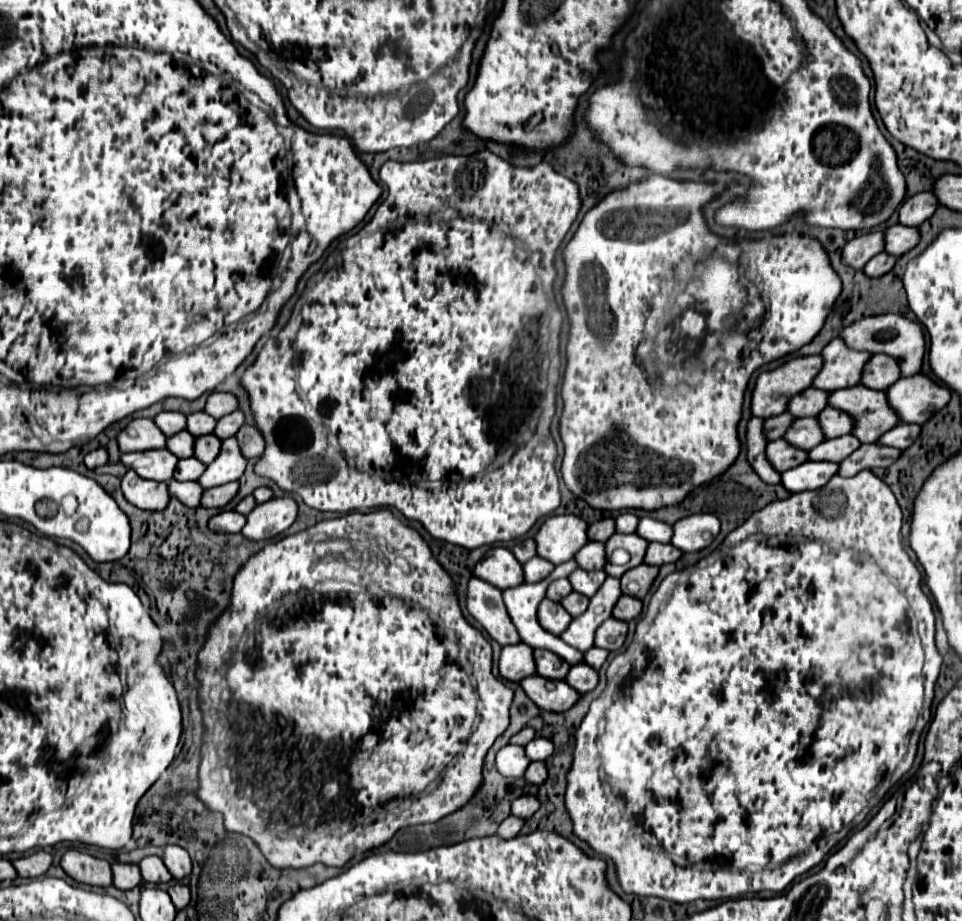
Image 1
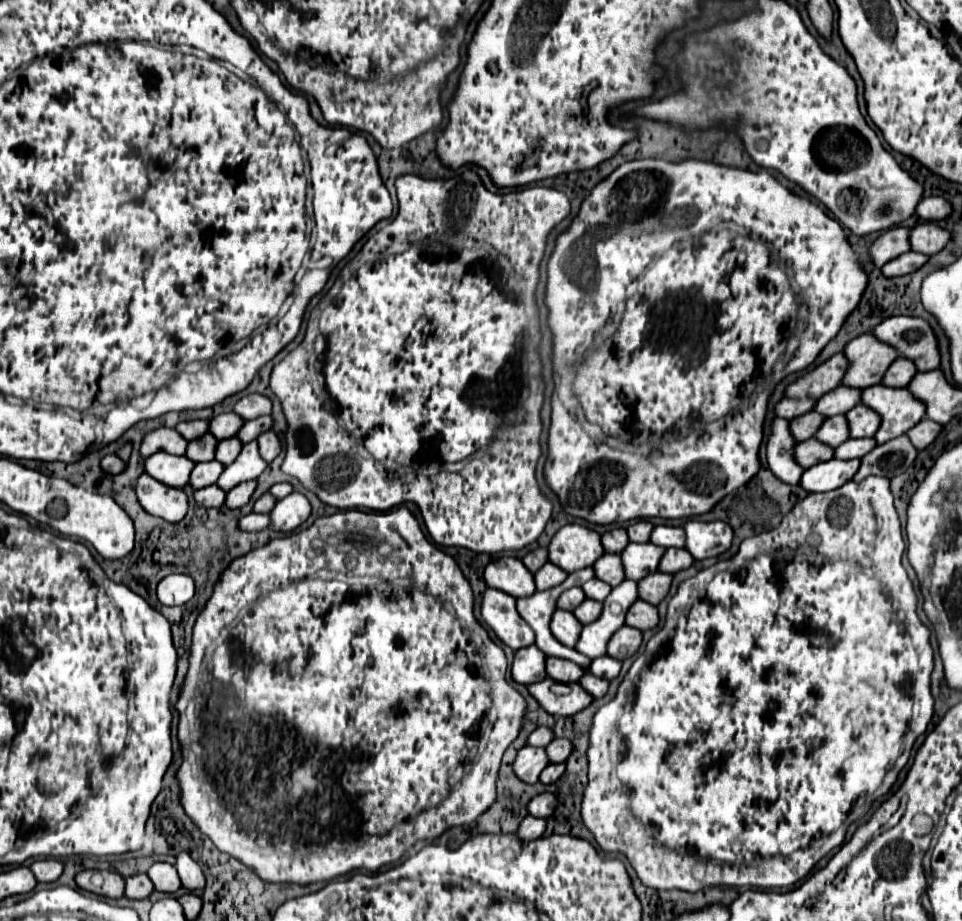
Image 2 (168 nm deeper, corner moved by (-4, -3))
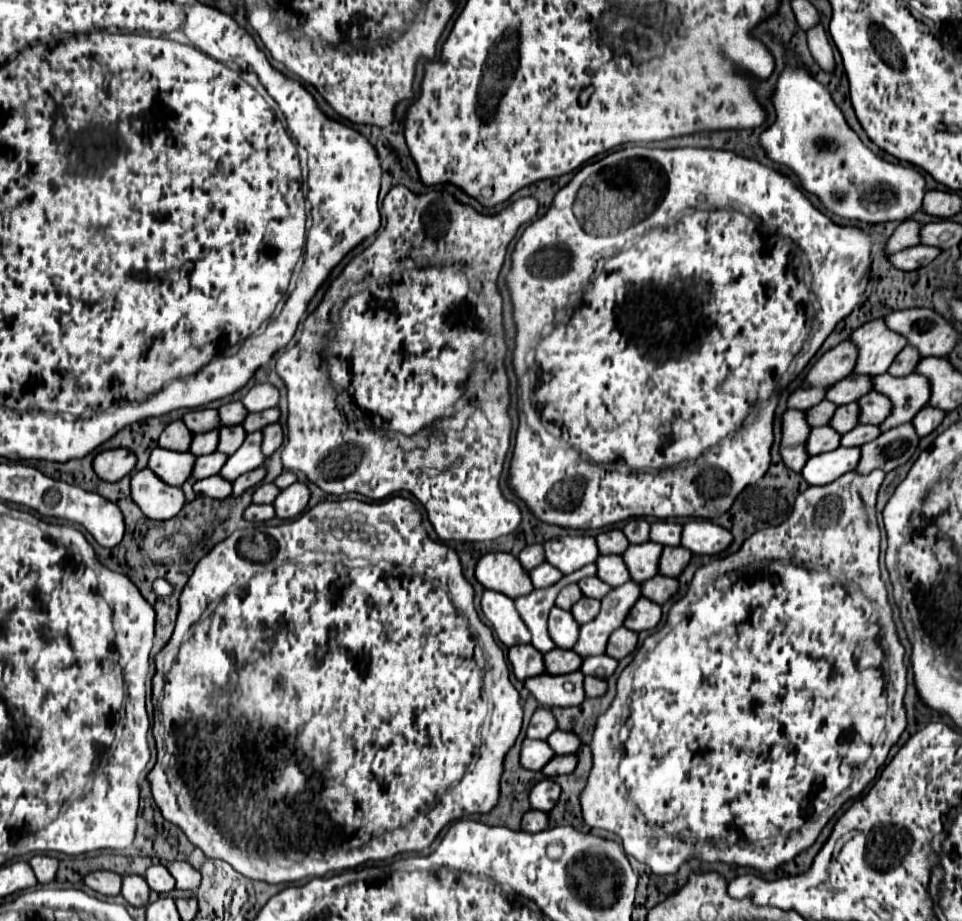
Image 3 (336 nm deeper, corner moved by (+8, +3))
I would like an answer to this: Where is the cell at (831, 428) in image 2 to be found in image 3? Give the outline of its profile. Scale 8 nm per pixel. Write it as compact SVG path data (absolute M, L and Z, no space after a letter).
M848 403L848 405L840 405L838 411L834 413L830 425L838 431L838 433L848 433L850 429L854 429L858 425L858 417L860 417L860 407L858 403Z

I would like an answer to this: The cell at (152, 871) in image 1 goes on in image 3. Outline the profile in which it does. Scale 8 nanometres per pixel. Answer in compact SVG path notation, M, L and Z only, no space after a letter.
M152 865L152 867L146 871L144 877L146 877L150 889L156 891L156 893L168 893L168 891L172 891L174 885L176 885L174 877L168 873L168 869L166 869L164 865Z

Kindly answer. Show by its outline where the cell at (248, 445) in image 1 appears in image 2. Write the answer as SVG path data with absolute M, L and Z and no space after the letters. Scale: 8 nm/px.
M274 431L262 433L256 441L258 441L260 457L262 457L266 463L270 463L270 461L280 453L280 441L278 441L278 437L276 437Z

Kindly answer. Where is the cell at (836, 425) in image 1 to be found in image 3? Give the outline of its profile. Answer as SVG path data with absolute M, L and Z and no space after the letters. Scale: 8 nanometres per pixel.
M878 391L864 395L858 401L858 405L860 405L860 423L880 425L890 415L890 401L884 399L884 395L878 395Z

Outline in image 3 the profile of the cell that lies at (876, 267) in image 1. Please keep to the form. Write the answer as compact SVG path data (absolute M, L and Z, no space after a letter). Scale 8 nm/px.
M916 245L916 247L910 247L910 249L890 255L890 261L902 271L914 271L914 269L930 265L940 253L942 253L942 249L938 249L938 247Z

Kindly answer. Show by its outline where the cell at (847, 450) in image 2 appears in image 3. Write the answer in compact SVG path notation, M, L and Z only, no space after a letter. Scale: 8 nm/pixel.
M858 425L850 433L842 435L842 445L844 447L862 447L864 443L874 441L880 435L880 427L876 425Z

